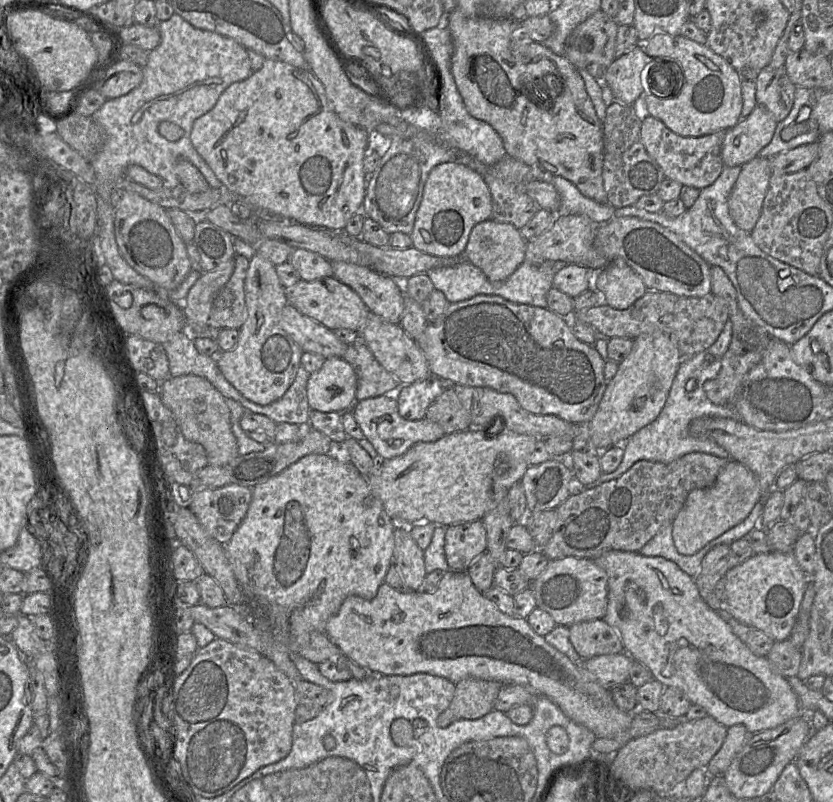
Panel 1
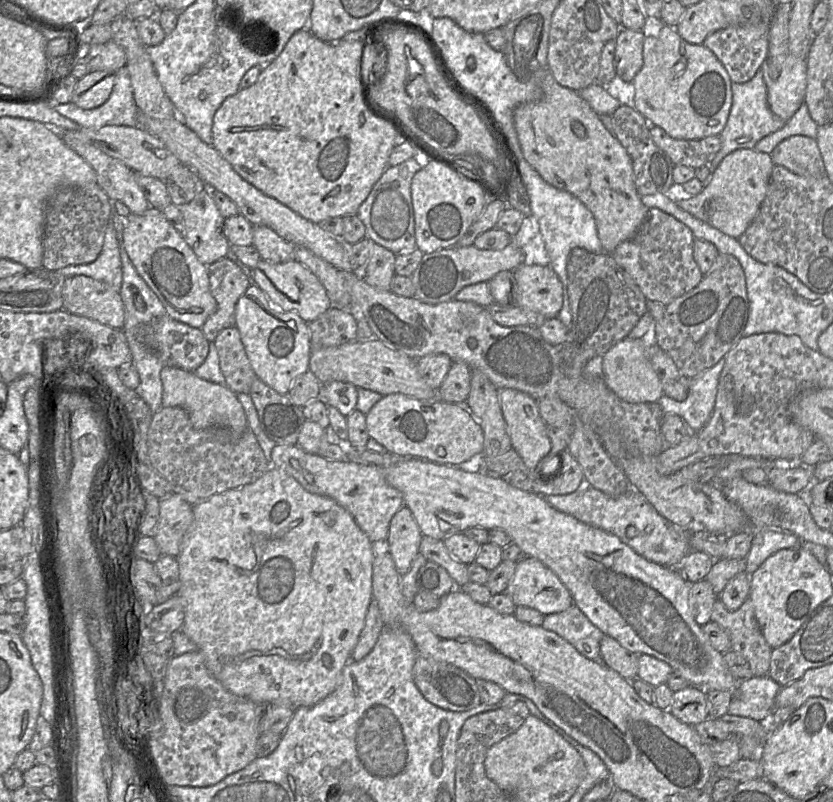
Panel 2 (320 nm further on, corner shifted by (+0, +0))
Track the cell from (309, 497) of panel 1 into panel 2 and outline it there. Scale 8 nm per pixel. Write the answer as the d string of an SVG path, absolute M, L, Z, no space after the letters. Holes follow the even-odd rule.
M271 468L256 481L238 487L229 489L220 494L215 494L208 499L192 505L193 522L184 537L181 545L181 551L176 557L179 565L180 588L175 595L178 595L185 602L185 617L181 627L182 632L193 641L198 652L202 655L206 667L210 673L231 693L244 697L257 704L279 703L281 705L292 705L295 709L300 706L313 706L330 695L340 684L343 667L351 660L351 653L355 648L359 635L365 625L365 617L368 607L372 601L372 575L374 561L374 544L368 536L359 528L352 515L335 500L317 494L312 494L305 490L300 483L291 475L281 469Z

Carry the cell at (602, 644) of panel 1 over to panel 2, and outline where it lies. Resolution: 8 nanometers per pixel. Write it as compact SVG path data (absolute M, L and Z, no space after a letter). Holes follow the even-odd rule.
M604 635L600 641L600 660L609 668L618 672L625 679L637 678L638 655L624 648L614 638Z

